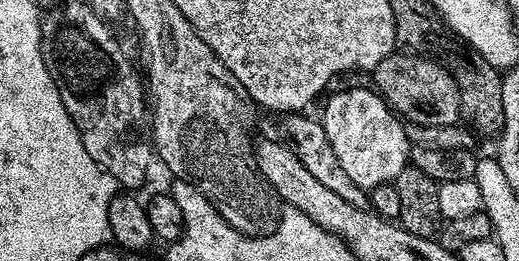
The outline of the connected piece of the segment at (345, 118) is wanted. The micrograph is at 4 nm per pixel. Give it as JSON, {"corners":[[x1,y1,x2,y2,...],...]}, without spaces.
{"corners":[[370,87,345,90,344,93,332,91,329,96,321,121,345,173,349,174,357,186,366,190,394,182,408,167,413,151,413,144,407,141,408,129,404,121]]}

